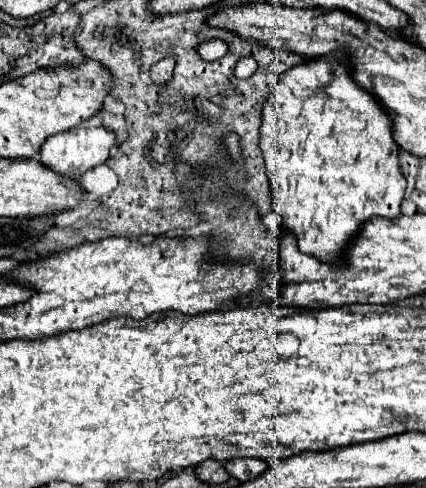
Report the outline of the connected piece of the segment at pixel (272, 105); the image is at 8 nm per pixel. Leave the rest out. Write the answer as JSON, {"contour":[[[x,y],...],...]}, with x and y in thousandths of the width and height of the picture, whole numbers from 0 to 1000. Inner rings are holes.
{"contour":[[[812,105],[714,121],[667,150],[615,225],[610,301],[643,400],[643,432],[662,449],[657,465],[695,482],[709,518],[793,543],[808,506],[854,453],[878,441],[939,441],[953,367],[939,350],[939,301],[920,277],[920,240],[864,182],[831,170]]]}

